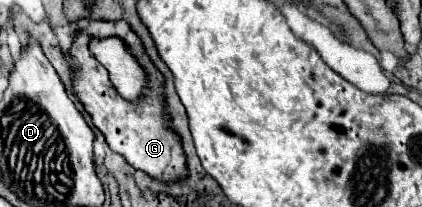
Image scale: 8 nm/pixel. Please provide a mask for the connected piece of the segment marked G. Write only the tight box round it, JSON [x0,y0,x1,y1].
[68,20,188,182]

